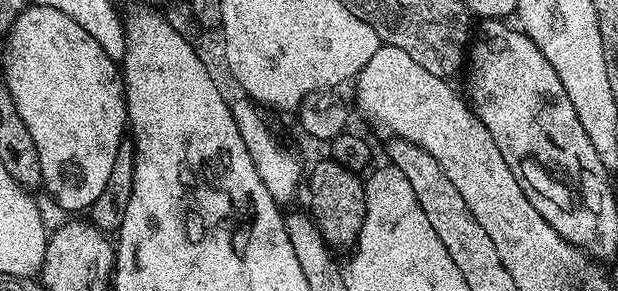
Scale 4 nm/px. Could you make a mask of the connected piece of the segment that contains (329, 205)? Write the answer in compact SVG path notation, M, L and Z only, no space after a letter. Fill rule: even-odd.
M323 158L314 169L309 169L310 209L309 215L318 225L318 232L331 249L353 249L366 217L366 185L363 177L352 170L344 170L340 162Z

